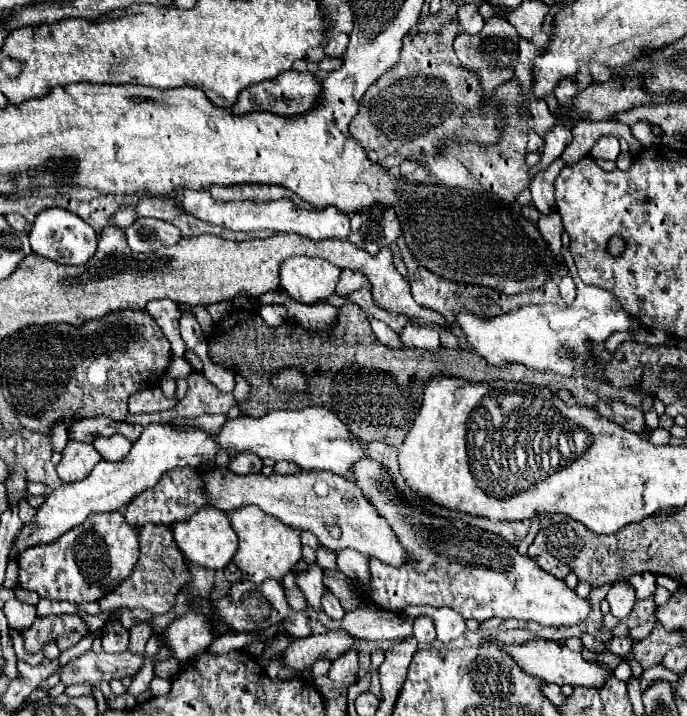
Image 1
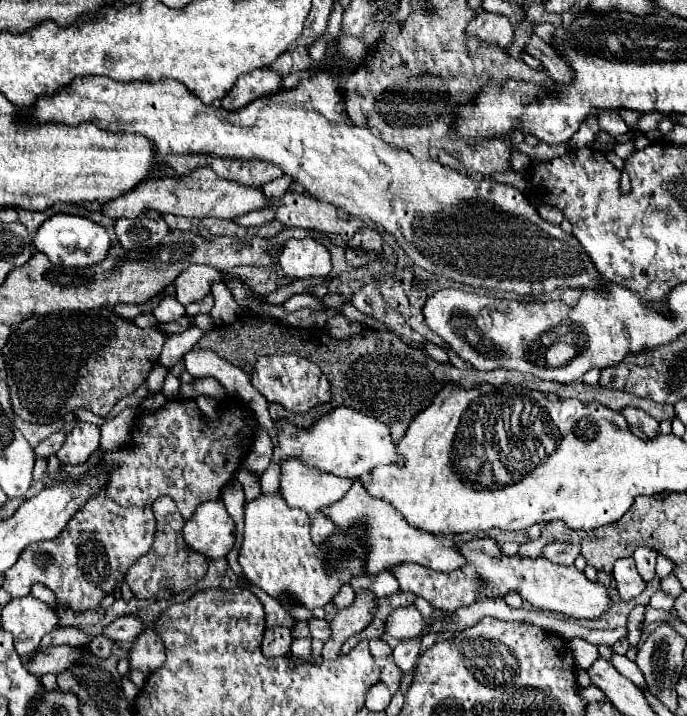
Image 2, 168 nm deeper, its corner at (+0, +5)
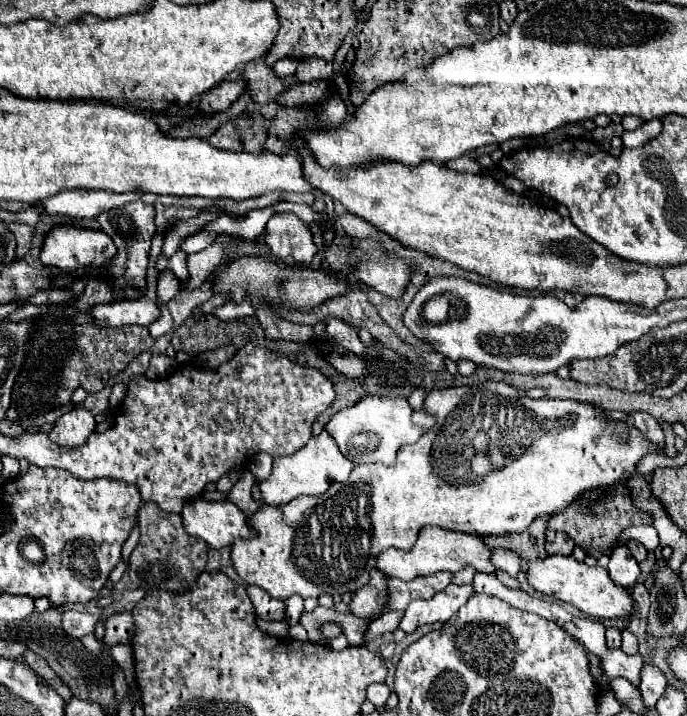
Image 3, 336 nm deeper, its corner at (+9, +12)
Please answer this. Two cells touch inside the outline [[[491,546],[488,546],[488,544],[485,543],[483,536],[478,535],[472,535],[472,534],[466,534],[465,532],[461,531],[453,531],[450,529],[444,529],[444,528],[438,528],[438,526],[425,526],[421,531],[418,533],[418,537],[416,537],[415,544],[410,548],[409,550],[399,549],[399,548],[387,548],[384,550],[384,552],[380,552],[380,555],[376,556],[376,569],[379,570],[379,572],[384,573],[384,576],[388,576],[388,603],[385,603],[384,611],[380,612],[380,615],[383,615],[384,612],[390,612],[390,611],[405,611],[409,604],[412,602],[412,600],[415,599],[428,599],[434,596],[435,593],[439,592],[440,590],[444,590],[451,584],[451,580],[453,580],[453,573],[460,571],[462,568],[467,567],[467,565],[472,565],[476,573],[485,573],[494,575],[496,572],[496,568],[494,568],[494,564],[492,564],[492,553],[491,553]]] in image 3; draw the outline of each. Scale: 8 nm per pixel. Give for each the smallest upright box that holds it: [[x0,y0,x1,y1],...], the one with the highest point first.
[[376,526,496,581],[380,571,453,615]]

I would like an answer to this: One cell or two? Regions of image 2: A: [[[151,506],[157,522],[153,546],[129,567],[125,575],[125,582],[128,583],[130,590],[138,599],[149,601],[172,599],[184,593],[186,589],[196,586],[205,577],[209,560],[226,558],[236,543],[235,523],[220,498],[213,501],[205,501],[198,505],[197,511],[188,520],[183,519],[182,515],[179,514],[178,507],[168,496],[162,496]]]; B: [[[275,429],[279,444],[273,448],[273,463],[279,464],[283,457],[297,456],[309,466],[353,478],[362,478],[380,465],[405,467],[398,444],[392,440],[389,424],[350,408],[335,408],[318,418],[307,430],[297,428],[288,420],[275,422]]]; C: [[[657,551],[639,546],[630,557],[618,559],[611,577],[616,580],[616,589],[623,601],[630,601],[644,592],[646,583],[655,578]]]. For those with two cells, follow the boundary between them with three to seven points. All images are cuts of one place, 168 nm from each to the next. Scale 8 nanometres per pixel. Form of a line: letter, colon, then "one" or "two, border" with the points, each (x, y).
A: two, border (185, 520), (182, 528), (185, 542), (209, 559)
B: one
C: two, border (631, 556), (637, 572), (646, 582)

